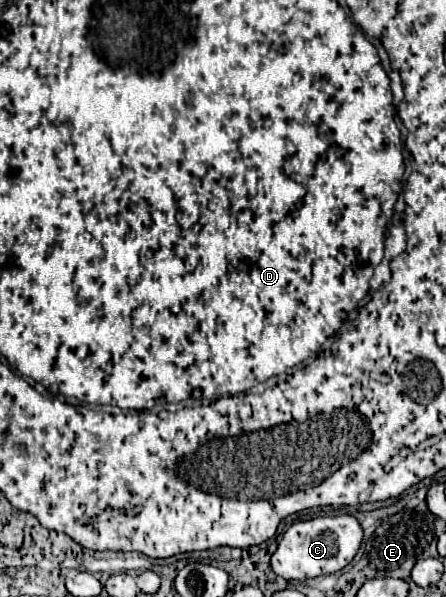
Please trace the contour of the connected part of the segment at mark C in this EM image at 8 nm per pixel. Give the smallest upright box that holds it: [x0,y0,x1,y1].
[272,515,364,581]

